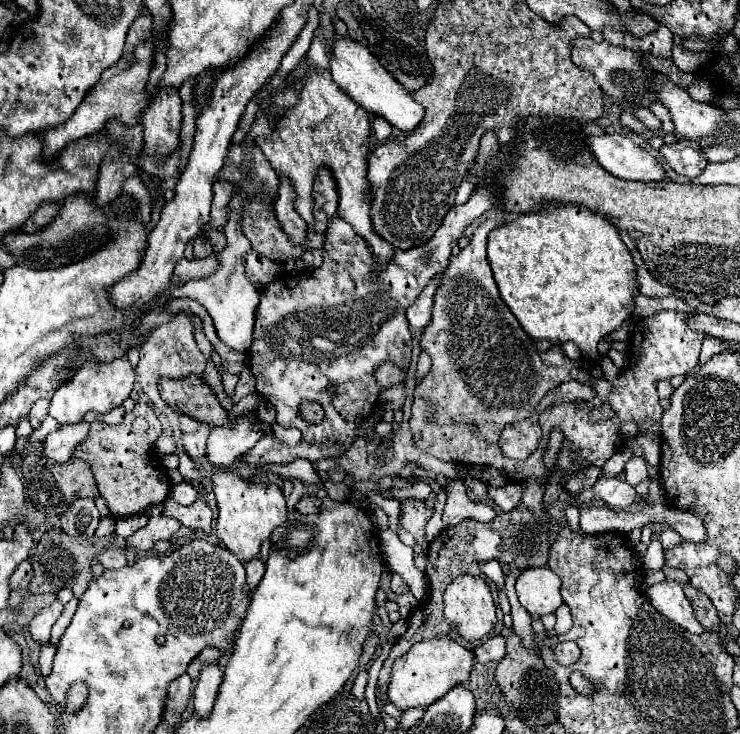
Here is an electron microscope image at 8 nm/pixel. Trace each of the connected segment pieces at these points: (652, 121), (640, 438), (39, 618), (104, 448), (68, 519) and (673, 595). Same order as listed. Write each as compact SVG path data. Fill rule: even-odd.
M637 108L637 112L633 112L633 116L635 116L635 118L639 118L647 128L653 128L653 130L661 128L659 118L657 118L649 108Z
M637 434L637 442L641 444L647 462L649 462L653 468L659 468L659 458L661 458L659 440L651 440L651 438L647 438L645 434Z
M55 600L51 606L43 608L43 610L31 620L31 624L29 624L29 634L31 634L31 638L33 638L39 646L43 646L43 644L49 642L51 626L57 622L57 618L59 618L61 612L63 612L63 604L61 604L59 600Z
M135 404L133 410L125 412L125 420L119 426L109 426L101 420L91 422L89 436L77 444L73 456L89 462L99 494L105 498L113 518L129 518L143 514L149 506L165 502L169 494L169 478L155 456L155 440L161 436L161 422L153 408L147 404ZM143 416L149 422L149 430L143 434L133 432L133 420Z
M79 498L75 500L69 510L61 516L61 528L67 536L93 536L99 524L99 510L93 500Z
M661 582L655 584L647 590L649 602L653 604L653 608L657 608L657 612L661 612L667 620L673 620L675 624L679 624L681 628L699 634L703 632L701 624L695 620L693 608L689 604L689 600L683 594L683 586L679 582Z

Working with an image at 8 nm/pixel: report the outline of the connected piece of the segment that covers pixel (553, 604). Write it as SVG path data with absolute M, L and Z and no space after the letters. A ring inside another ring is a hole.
M527 568L517 578L517 596L531 616L555 612L561 604L561 580L549 568Z

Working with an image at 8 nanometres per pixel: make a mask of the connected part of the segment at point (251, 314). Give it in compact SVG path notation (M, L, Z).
M239 186L239 194L231 200L231 216L229 216L229 222L225 226L227 248L217 254L221 268L209 278L191 280L181 287L171 286L169 295L171 298L186 296L201 302L205 306L205 310L209 312L209 316L213 318L213 326L215 326L219 340L225 346L229 346L237 352L247 352L249 346L251 346L251 340L253 340L253 320L255 320L255 310L257 310L257 304L259 304L259 292L249 282L249 278L245 276L245 268L243 268L243 256L245 256L245 252L251 250L251 244L239 228L239 218L241 218L239 208L241 208L241 204L243 204L243 188Z

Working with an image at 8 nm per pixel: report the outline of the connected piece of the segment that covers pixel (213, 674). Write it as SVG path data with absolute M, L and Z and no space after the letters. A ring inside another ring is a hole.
M209 664L209 668L201 668L201 676L193 690L195 712L199 718L205 718L213 710L213 702L221 684L221 676L223 672L219 670L219 664Z

